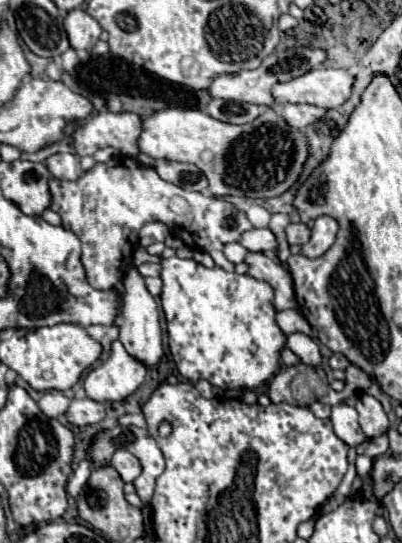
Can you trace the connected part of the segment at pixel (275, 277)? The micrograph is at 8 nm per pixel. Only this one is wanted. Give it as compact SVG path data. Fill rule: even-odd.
M249 252L245 262L249 264L249 274L253 278L269 282L273 286L273 290L275 290L275 308L277 310L297 308L291 274L287 272L287 268L283 268L281 262L271 260L263 252Z

